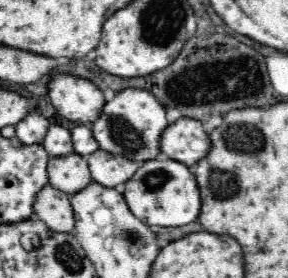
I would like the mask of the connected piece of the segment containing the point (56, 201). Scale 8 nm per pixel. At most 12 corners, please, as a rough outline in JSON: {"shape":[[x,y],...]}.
{"shape":[[49,184],[37,194],[35,217],[73,233],[72,196]]}

